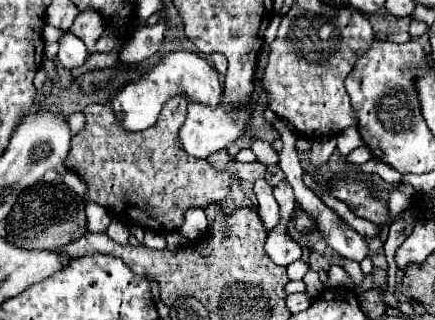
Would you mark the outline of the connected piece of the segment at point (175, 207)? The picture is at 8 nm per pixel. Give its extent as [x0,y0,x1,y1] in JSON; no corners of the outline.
[67,97,239,231]

